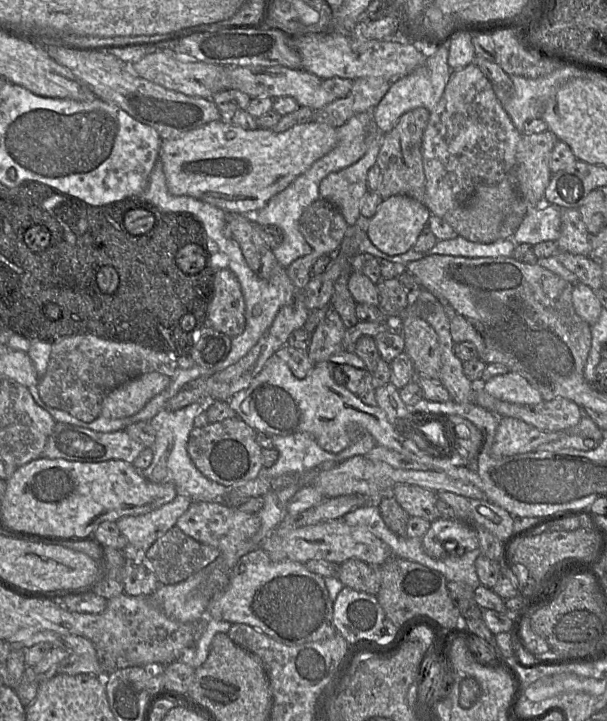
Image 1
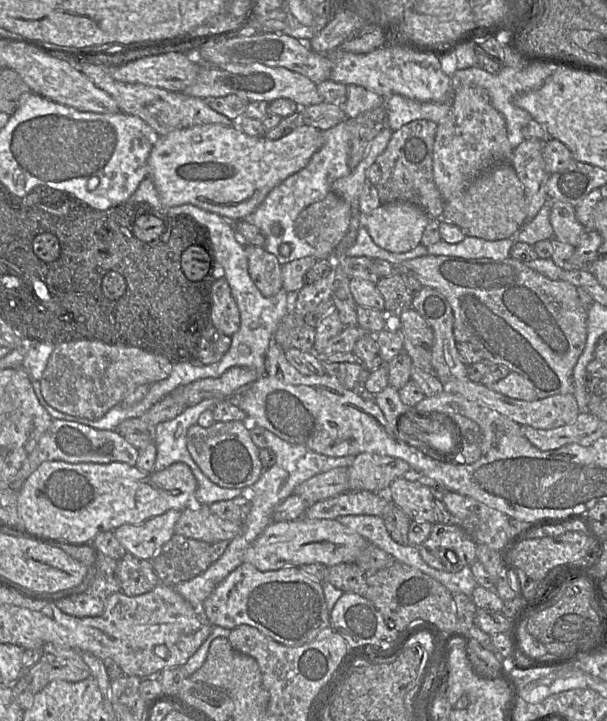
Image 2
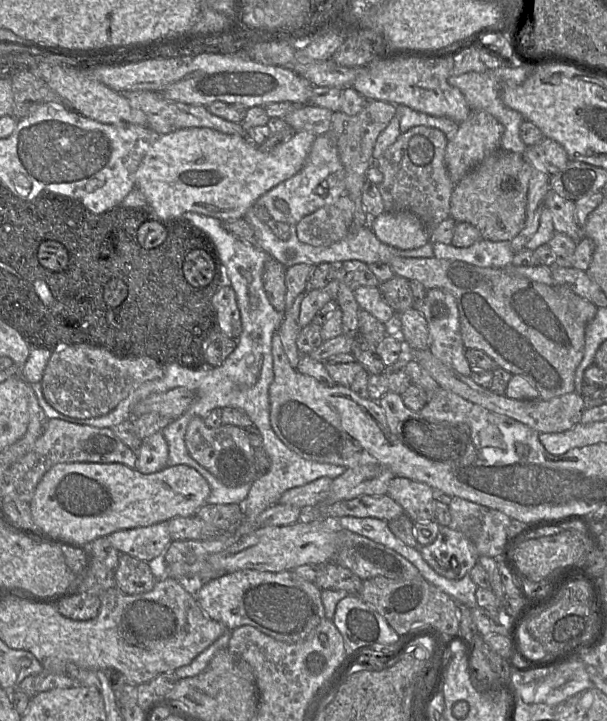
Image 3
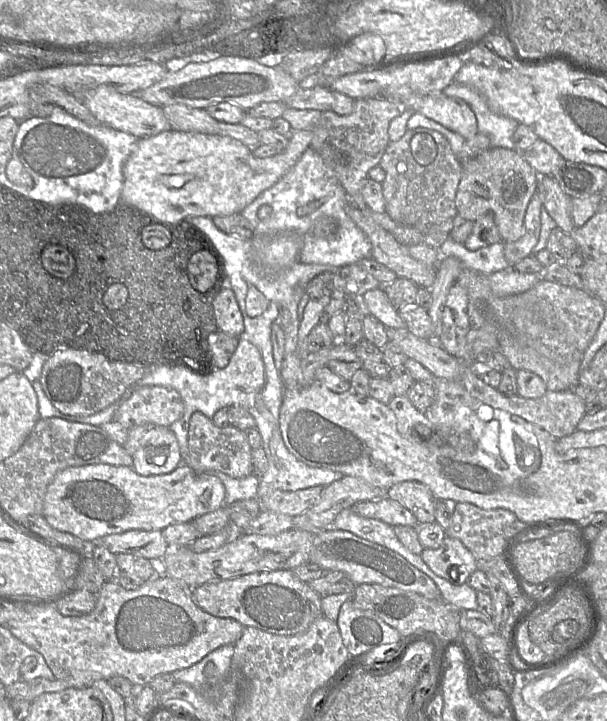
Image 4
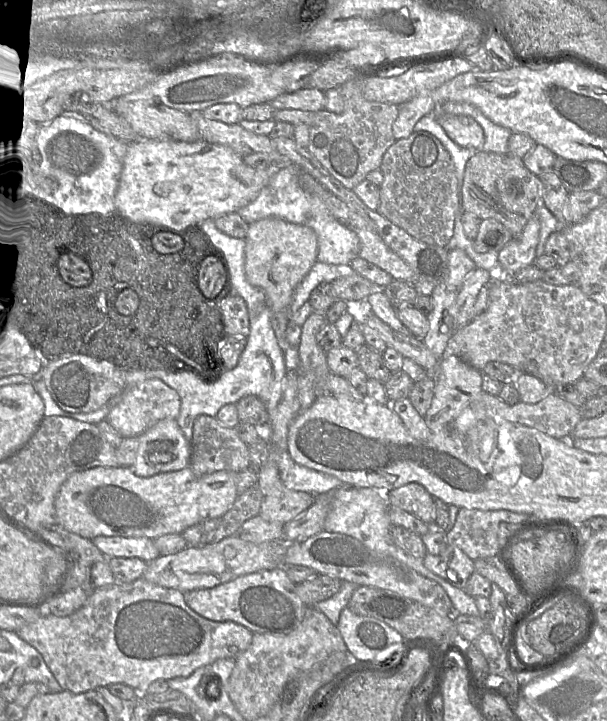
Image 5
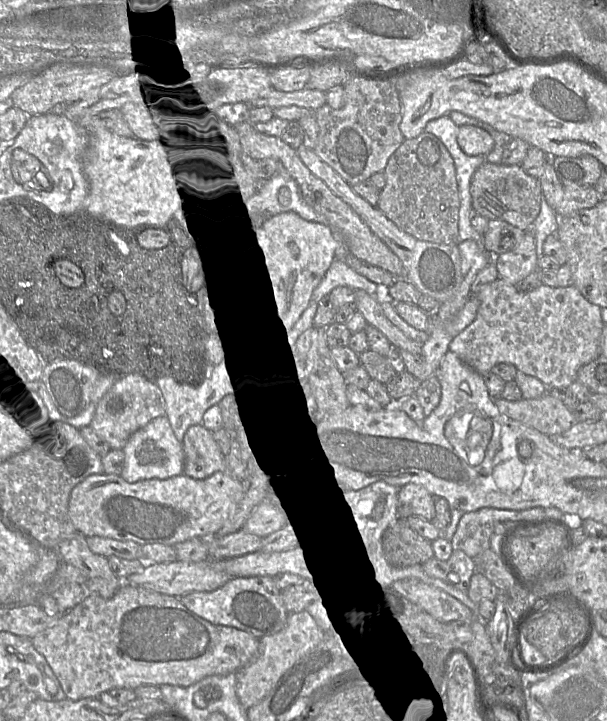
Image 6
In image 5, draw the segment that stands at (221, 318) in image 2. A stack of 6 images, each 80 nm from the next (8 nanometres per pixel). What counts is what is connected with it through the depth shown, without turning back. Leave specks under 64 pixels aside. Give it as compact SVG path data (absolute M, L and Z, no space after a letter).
M236 293L223 298L219 304L227 335L247 337L250 332L247 304Z

